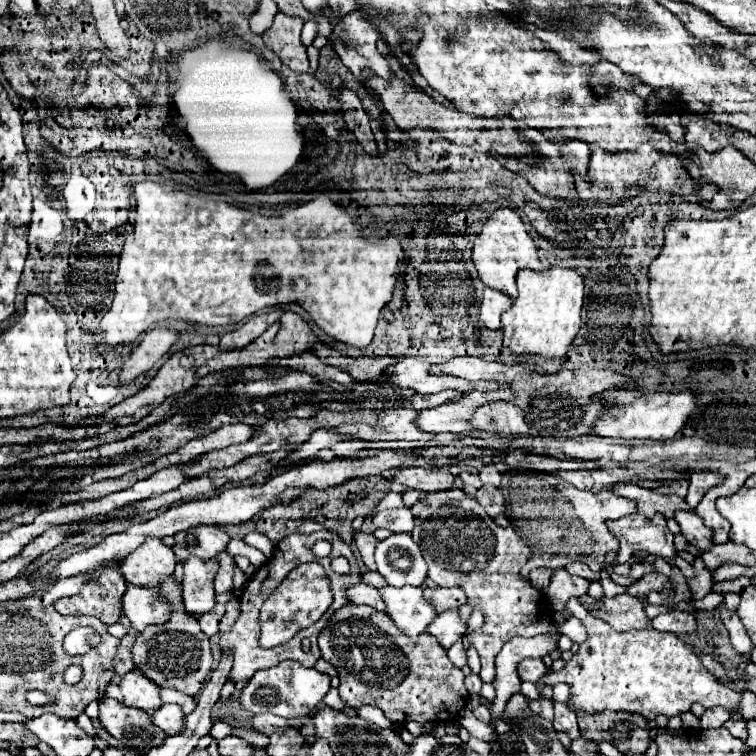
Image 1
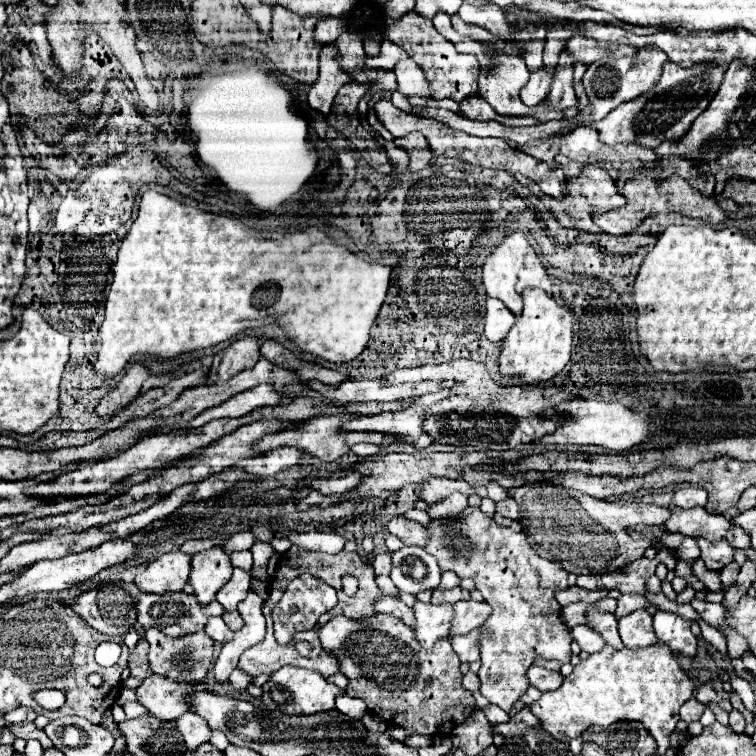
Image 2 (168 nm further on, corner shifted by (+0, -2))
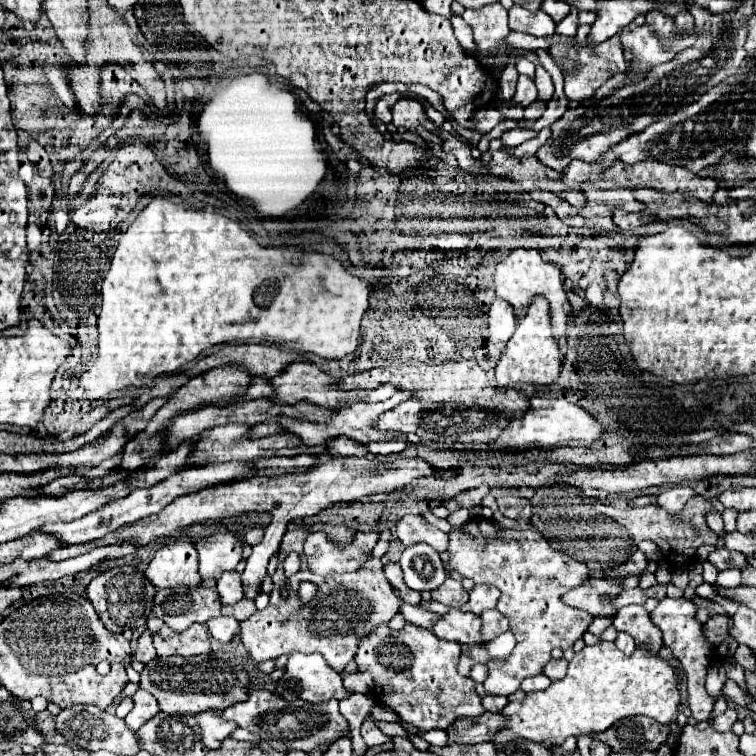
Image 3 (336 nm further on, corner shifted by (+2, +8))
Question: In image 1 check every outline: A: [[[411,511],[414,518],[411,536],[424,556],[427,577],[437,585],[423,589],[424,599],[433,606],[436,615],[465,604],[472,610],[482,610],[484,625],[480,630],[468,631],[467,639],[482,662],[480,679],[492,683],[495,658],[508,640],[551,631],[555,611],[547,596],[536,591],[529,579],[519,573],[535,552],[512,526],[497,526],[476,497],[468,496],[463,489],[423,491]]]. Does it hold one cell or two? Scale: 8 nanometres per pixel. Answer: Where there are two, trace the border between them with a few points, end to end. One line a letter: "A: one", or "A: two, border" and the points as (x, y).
A: two, border (437, 586), (459, 587), (464, 592), (467, 603)

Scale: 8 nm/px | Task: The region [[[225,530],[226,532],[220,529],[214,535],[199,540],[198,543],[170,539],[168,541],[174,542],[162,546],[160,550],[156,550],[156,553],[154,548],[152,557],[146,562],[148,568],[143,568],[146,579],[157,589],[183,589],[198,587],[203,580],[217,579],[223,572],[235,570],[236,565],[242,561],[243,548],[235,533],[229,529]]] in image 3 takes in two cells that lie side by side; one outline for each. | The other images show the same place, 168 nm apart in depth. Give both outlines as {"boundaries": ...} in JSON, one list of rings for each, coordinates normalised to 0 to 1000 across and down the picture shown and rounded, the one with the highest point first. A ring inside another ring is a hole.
{"boundaries":[[[[291,700],[283,708],[258,718],[263,737],[263,763],[269,767],[291,765],[295,757],[312,753],[320,742],[320,722],[316,712],[303,700]]],[[[225,713],[225,720],[205,726],[201,737],[193,743],[196,751],[189,751],[201,774],[208,779],[262,776],[269,770],[263,763],[263,737],[258,718],[235,713]]]]}

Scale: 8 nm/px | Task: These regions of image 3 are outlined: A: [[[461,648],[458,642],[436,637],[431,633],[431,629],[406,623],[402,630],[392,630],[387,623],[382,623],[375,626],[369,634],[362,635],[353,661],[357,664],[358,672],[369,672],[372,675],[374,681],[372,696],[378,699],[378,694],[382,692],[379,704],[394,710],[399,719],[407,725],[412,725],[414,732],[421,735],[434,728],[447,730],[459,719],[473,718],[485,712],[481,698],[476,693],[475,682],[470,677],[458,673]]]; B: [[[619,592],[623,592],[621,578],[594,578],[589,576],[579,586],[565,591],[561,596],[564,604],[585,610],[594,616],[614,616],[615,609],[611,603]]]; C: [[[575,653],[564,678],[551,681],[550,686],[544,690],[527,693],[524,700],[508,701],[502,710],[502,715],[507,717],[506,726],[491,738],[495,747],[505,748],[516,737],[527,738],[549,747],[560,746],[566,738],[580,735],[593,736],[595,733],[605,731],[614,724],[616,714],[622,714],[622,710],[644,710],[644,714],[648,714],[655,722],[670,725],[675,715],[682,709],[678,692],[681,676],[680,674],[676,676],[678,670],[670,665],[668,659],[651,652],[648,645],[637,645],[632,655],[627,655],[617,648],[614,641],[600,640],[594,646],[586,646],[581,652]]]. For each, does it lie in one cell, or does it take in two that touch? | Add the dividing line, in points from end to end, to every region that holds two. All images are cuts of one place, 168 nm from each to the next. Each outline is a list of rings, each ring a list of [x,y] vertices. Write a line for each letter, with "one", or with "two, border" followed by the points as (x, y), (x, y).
A: one
B: one
C: one

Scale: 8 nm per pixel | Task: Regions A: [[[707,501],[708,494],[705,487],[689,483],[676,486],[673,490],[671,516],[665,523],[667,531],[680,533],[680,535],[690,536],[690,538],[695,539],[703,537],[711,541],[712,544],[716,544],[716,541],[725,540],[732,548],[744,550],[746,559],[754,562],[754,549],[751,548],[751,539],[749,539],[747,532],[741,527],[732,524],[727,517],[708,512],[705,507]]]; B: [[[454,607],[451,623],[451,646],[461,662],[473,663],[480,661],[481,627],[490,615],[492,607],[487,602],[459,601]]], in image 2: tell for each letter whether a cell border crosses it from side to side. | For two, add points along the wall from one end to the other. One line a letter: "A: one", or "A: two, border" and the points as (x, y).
A: two, border (671, 507), (688, 507), (704, 507)
B: two, border (480, 628), (478, 627), (468, 633), (451, 637)

